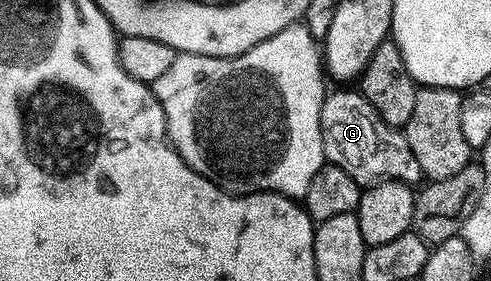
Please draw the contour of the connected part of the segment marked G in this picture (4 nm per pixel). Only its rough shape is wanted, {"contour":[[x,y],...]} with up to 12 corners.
{"contour":[[328,91],[324,161],[360,186],[424,179],[406,131],[362,91]]}

